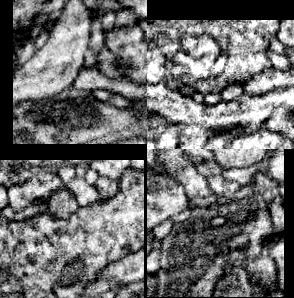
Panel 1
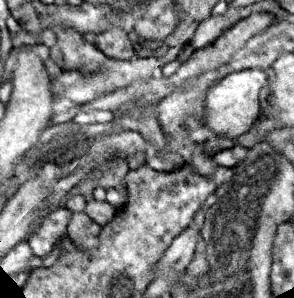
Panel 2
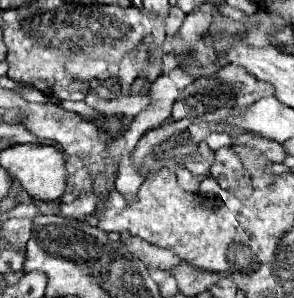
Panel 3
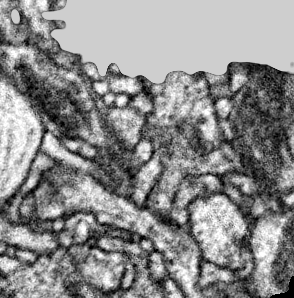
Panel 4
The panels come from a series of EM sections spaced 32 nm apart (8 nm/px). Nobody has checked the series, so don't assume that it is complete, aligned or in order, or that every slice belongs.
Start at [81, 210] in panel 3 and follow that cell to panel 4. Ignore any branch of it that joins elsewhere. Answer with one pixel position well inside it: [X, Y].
[244, 183]

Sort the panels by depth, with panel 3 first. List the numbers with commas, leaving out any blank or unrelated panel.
3, 2, 1, 4

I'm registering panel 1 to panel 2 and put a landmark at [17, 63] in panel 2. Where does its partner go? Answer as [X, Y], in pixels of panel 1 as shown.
[65, 17]

